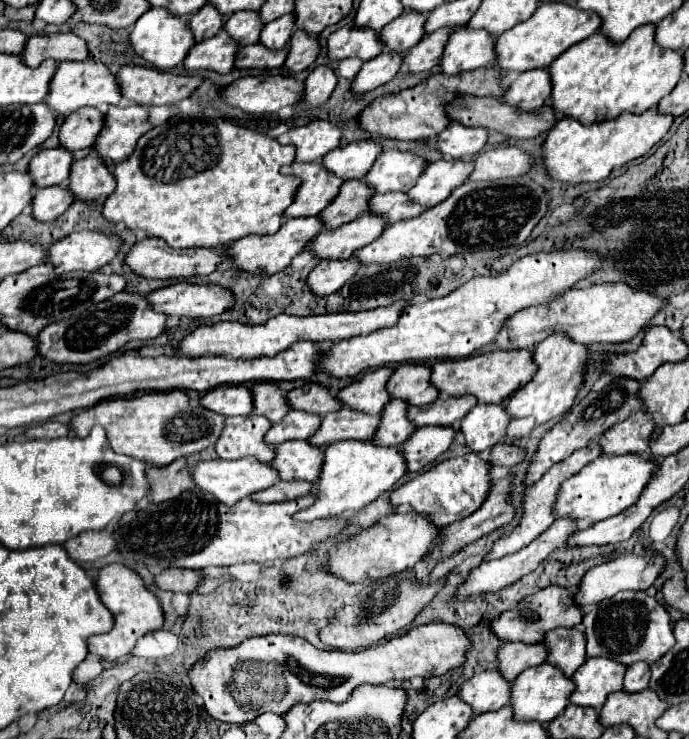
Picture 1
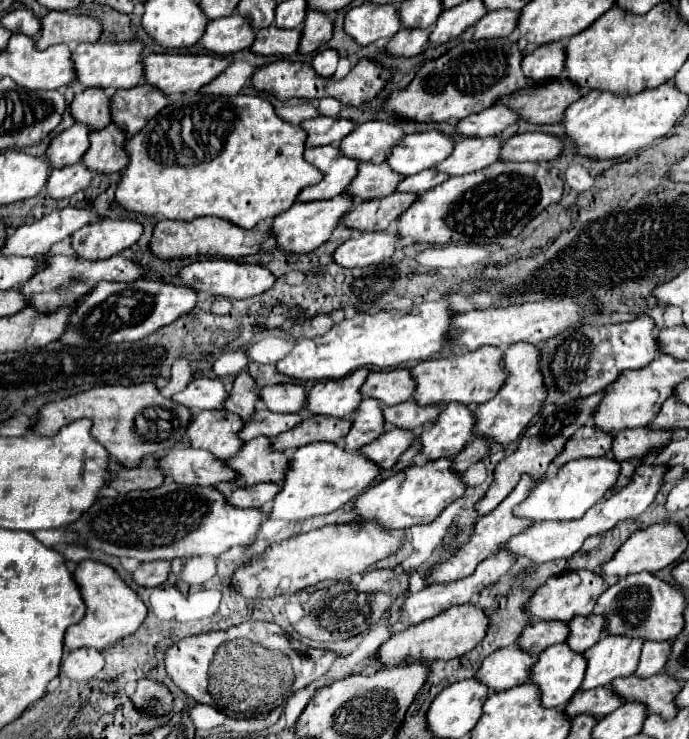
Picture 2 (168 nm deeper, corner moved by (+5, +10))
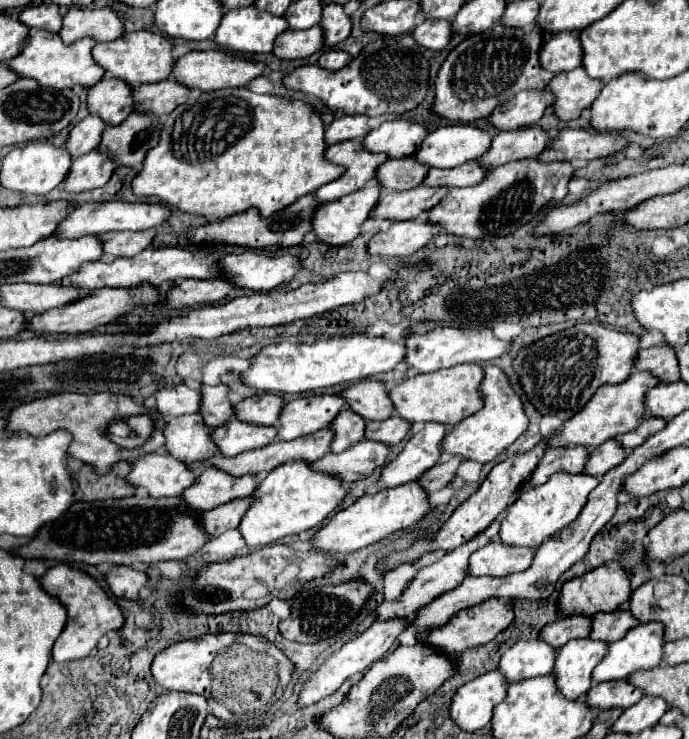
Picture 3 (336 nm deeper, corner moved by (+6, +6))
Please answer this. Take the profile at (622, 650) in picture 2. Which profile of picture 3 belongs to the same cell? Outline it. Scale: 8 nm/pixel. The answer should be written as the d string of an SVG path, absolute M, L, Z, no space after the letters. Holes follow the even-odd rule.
M657 622L639 624L631 630L627 630L627 634L621 640L609 644L607 654L593 670L593 682L623 680L623 678L627 678L627 674L633 674L637 670L651 670L651 668L659 666L661 664L661 644L663 644L663 630Z

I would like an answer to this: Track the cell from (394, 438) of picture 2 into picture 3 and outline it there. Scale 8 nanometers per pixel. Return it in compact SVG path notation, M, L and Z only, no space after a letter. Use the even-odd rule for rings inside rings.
M361 440L359 444L351 446L341 454L333 454L333 452L325 454L321 460L313 462L311 466L315 466L315 470L323 470L325 474L329 472L339 474L347 484L353 484L357 480L371 476L377 468L385 466L389 452L391 448L383 442Z

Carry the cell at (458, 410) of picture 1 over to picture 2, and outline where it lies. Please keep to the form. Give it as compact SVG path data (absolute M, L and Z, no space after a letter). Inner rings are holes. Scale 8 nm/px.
M404 402L396 406L384 406L382 414L386 424L402 430L420 428L426 422L434 422L444 406L418 406L416 402Z

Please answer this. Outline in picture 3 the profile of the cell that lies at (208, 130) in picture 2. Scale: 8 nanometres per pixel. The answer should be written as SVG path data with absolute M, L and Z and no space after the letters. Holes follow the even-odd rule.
M227 88L227 90L213 90L213 92L191 92L189 94L189 100L181 106L177 106L163 122L163 130L161 130L161 140L155 148L151 148L145 156L145 168L133 178L133 184L131 184L131 190L137 198L159 198L163 200L165 204L169 206L175 206L179 208L181 212L189 212L189 214L199 214L199 216L205 216L207 220L223 220L231 214L241 214L249 208L257 208L261 218L269 218L271 214L287 208L289 204L293 204L295 200L299 200L301 196L309 194L309 192L315 192L319 186L331 182L331 180L337 180L341 174L343 174L343 166L337 166L337 164L331 164L325 160L323 152L325 152L325 140L323 140L323 122L321 118L313 112L313 108L305 102L289 102L289 100L283 100L283 98L275 98L275 96L267 96L267 94L253 94L245 88Z

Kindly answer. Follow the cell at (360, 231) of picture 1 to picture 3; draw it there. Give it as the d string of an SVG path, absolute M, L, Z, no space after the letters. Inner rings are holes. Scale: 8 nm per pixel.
M417 186L407 192L383 192L377 206L373 208L373 218L385 218L385 220L413 220L421 216L423 212L431 210L435 202L447 194L449 188L427 188Z

